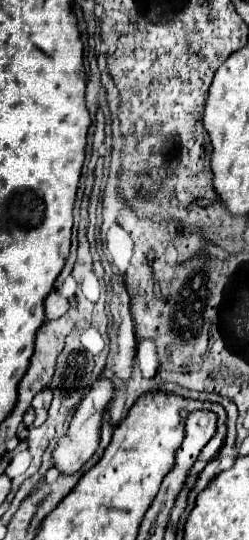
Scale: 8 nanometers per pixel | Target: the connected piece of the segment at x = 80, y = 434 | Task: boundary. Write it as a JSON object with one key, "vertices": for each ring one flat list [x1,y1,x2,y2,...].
{"vertices":[[101,375,89,389,89,393,85,395,85,399,79,403,77,411,75,411,75,417,69,425,69,431,67,435,59,441,57,449,53,451,53,465,61,471,61,473,75,473,81,469,81,465,85,461,91,459,91,455,95,453,95,449,99,447,99,439,101,439,101,423,103,423,103,415,109,407,109,403,113,401,115,397,115,387,113,383]]}

